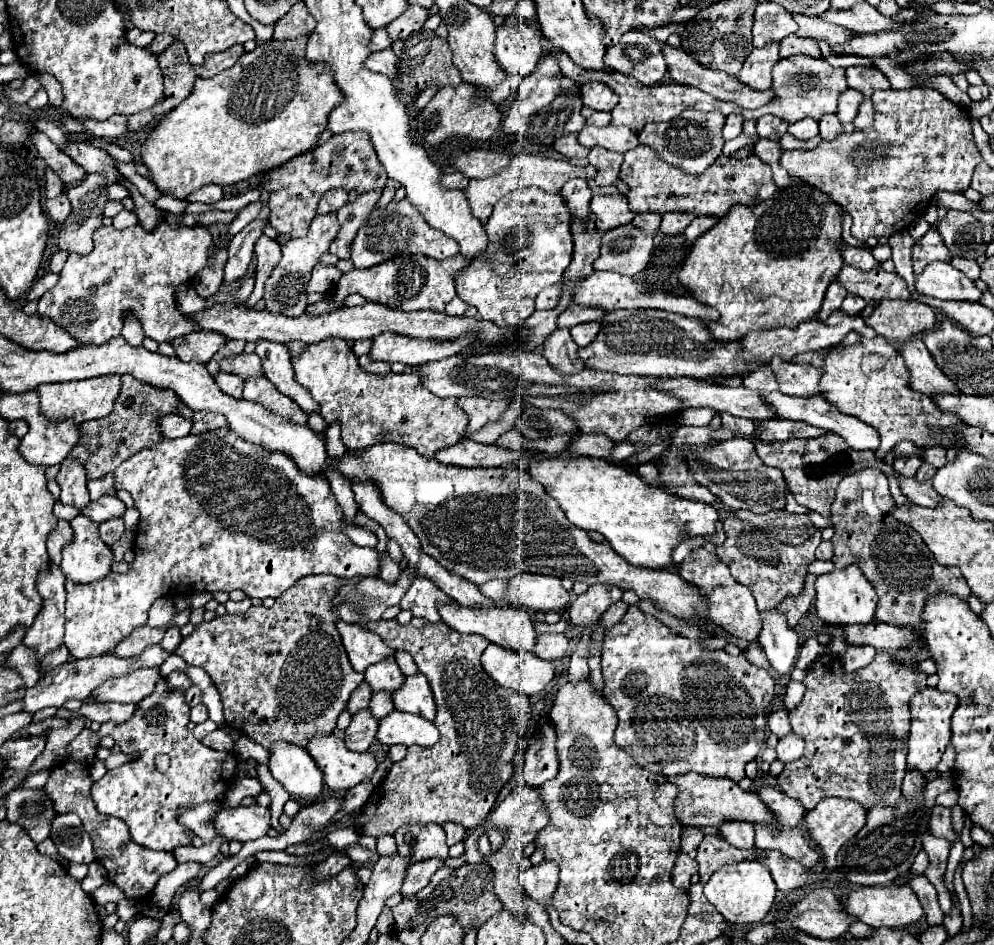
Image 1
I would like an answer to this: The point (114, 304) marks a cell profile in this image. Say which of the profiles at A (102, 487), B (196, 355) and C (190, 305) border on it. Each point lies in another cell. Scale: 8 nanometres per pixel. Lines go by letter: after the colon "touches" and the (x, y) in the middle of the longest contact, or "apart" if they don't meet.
A: apart
B: touches (182, 335)
C: touches (175, 300)

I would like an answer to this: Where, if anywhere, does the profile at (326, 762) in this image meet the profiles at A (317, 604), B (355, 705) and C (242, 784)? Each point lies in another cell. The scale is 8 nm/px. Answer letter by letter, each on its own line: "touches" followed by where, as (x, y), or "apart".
A: touches (317, 735)
B: apart
C: apart

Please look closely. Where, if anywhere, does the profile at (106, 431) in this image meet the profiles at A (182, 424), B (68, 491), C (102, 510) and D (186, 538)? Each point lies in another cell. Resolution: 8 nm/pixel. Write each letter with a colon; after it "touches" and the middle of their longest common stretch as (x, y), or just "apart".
A: touches (160, 420)
B: touches (81, 464)
C: apart
D: touches (138, 451)

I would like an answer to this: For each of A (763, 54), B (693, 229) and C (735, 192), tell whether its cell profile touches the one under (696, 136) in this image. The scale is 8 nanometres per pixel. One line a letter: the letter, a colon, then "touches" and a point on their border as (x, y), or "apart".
A: apart
B: apart
C: touches (683, 171)

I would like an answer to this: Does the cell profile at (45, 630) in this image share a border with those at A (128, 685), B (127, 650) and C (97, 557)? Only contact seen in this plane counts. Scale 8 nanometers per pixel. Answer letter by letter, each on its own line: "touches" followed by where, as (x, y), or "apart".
A: apart
B: apart
C: touches (62, 572)

